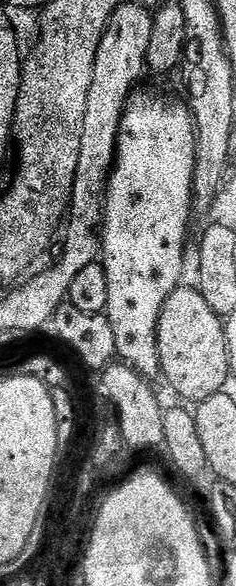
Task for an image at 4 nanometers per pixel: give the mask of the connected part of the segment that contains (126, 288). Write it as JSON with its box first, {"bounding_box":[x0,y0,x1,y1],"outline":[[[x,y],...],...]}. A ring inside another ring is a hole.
{"bounding_box":[100,90,197,381],"outline":[[[135,90],[126,103],[126,111],[120,121],[118,134],[118,152],[114,158],[114,169],[110,172],[110,181],[106,185],[106,223],[102,226],[102,256],[100,262],[108,273],[108,305],[104,312],[107,321],[112,325],[113,336],[116,341],[116,356],[121,362],[128,364],[136,373],[151,381],[162,375],[162,366],[158,356],[158,326],[160,313],[164,309],[164,301],[172,297],[172,293],[183,282],[182,270],[186,267],[186,234],[190,231],[190,215],[194,205],[193,171],[196,165],[197,135],[195,135],[194,118],[189,106],[169,107],[154,91]]]}

